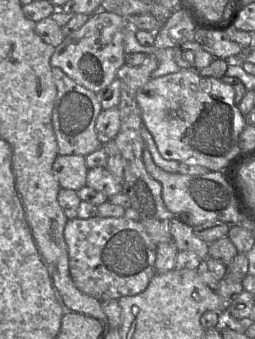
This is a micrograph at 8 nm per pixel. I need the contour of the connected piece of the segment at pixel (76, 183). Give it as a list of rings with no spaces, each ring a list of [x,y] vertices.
[[[58,155],[53,162],[52,171],[61,188],[78,191],[87,183],[85,156]]]

